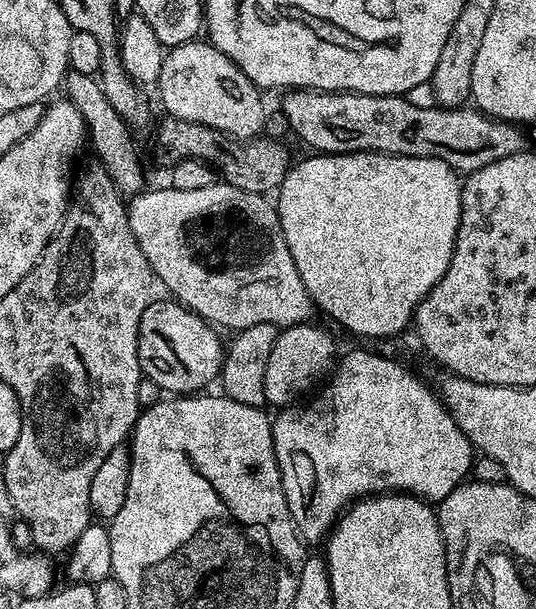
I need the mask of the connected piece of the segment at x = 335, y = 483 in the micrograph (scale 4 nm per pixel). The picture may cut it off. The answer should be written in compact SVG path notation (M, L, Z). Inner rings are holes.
M349 351L345 356L343 354L340 356L339 362L333 367L325 385L326 387L306 407L286 406L284 409L278 410L276 412L278 413L277 419L275 415L272 420L273 444L281 474L281 484L285 490L287 505L291 509L293 524L297 526L297 533L302 540L324 540L346 508L356 503L358 499L368 499L371 495L386 493L408 493L416 495L418 499L440 501L445 499L457 486L466 482L467 476L473 469L474 445L463 433L463 429L459 429L459 425L453 420L451 413L445 408L445 404L441 402L438 392L434 388L432 391L415 372L408 371L403 364L396 363L395 360L388 359L385 355L376 355L373 351Z

